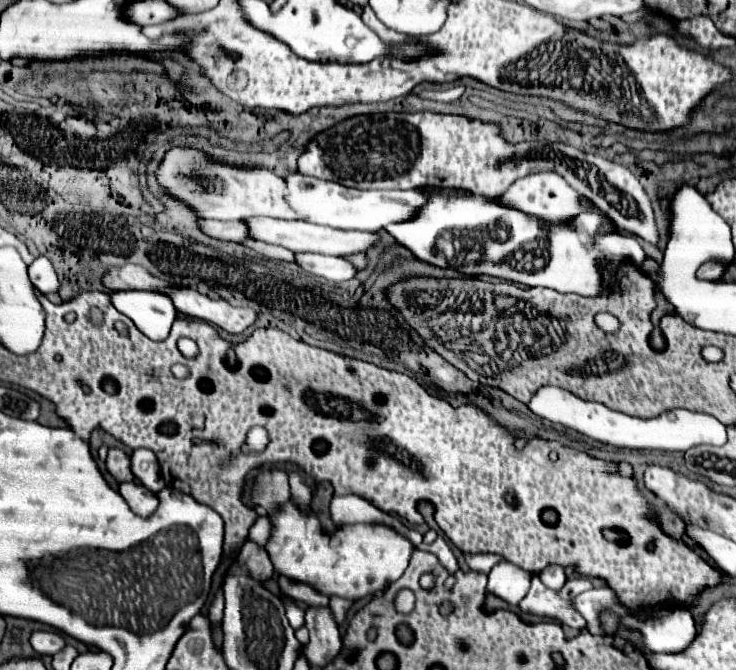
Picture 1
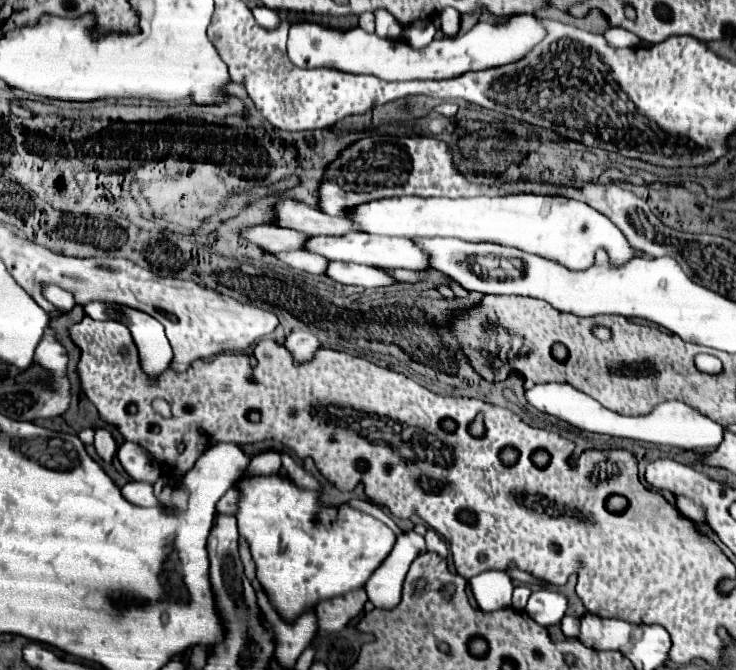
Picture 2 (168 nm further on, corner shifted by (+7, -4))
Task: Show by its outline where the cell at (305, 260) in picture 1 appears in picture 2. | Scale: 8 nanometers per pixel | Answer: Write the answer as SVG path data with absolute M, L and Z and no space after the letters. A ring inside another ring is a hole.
M332 262L326 274L336 282L362 286L362 288L384 288L398 284L398 280L388 272L384 272L382 268L354 264L354 262Z

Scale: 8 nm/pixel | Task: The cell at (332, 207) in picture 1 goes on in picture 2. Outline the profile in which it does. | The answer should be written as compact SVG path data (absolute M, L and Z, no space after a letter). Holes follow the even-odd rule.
M512 194L502 198L384 198L370 204L362 204L352 210L350 218L362 228L362 232L378 236L402 236L402 238L434 238L450 236L466 242L492 242L538 254L550 262L558 262L570 270L588 270L594 266L594 254L598 248L608 252L610 266L618 268L640 256L632 248L626 236L594 208L578 200L560 196L536 196L536 194Z

